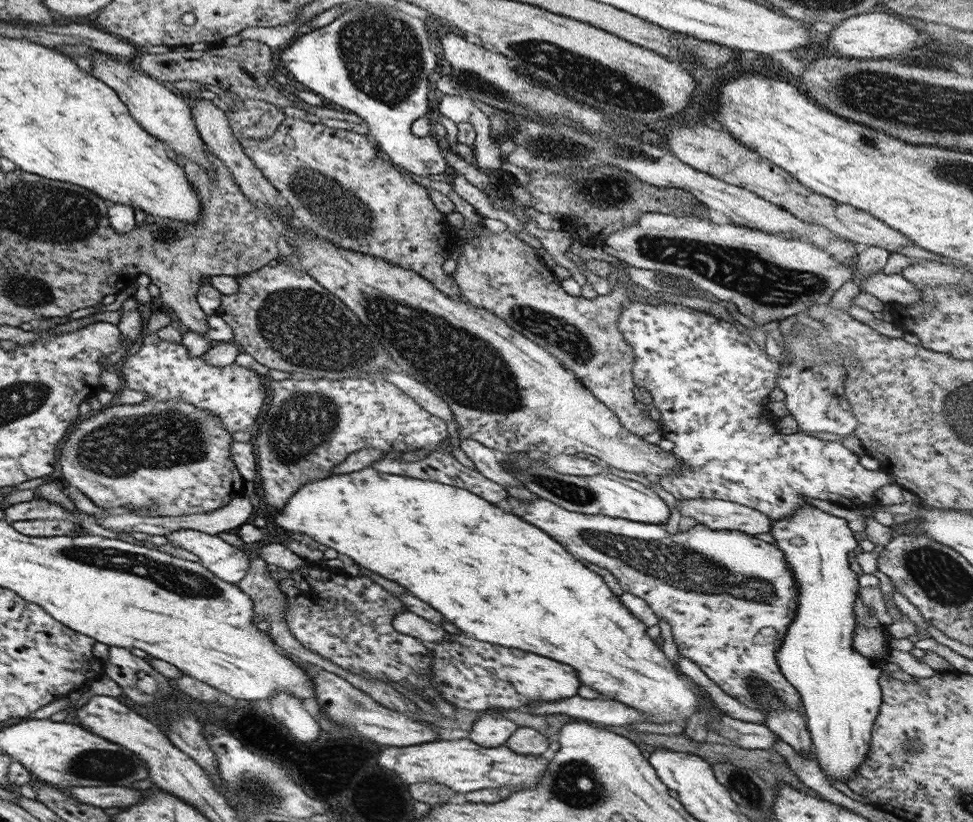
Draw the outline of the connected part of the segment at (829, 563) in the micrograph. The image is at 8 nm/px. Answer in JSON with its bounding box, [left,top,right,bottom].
[770,504,882,784]

